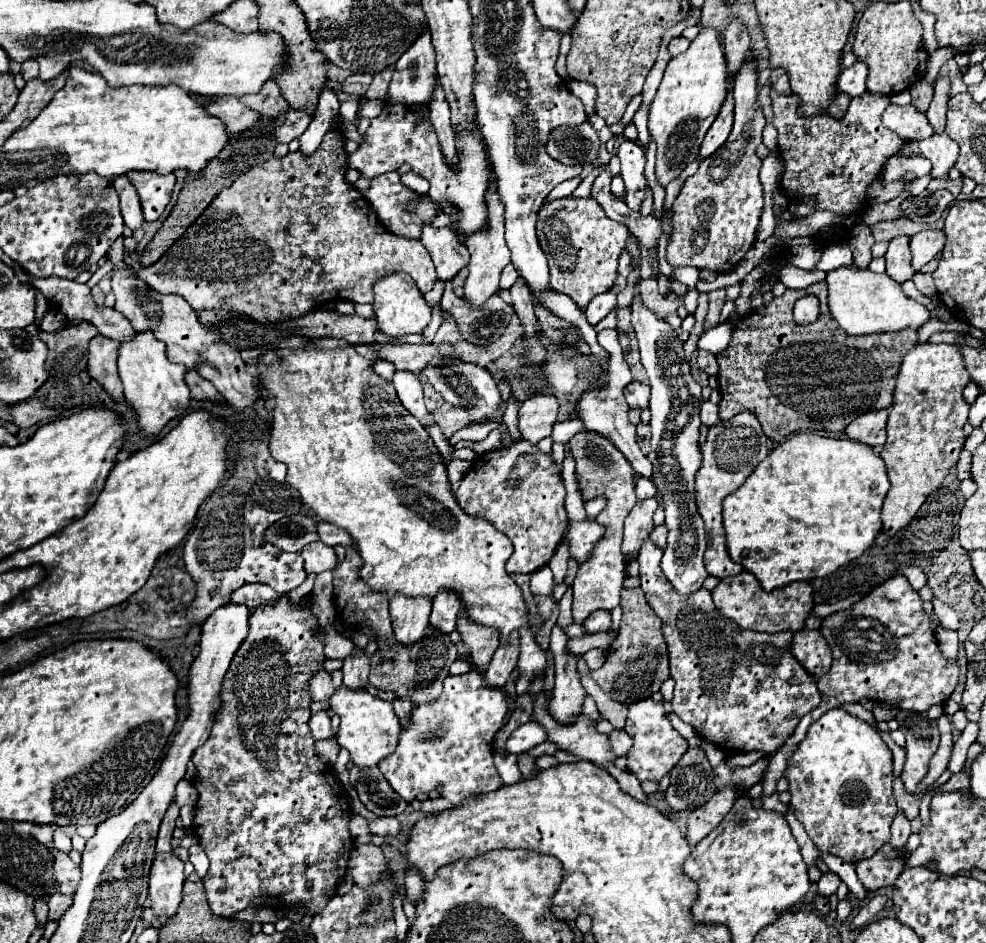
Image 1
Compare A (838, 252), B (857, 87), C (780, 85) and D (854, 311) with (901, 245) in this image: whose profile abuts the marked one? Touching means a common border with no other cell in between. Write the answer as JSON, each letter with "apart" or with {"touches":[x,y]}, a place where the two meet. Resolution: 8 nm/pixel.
{"A":"apart","B":"apart","C":"apart","D":{"touches":[891,277]}}

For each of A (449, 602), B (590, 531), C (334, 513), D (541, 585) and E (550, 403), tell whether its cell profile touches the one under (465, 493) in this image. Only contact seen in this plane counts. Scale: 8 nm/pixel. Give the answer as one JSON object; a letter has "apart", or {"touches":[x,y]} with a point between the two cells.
{"A":"apart","B":{"touches":[566,530]},"C":{"touches":[491,524]},"D":{"touches":[539,568]},"E":{"touches":[529,443]}}

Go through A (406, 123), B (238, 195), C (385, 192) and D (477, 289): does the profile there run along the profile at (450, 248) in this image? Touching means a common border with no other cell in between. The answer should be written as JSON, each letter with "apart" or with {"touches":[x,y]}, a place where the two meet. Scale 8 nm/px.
{"A":{"touches":[455,233]},"B":{"touches":[429,256]},"C":{"touches":[421,228]},"D":{"touches":[468,251]}}

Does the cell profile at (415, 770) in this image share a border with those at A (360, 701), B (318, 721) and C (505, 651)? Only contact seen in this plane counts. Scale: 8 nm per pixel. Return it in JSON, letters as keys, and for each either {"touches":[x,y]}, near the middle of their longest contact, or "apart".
{"A":{"touches":[394,750]},"B":"apart","C":{"touches":[488,684]}}

